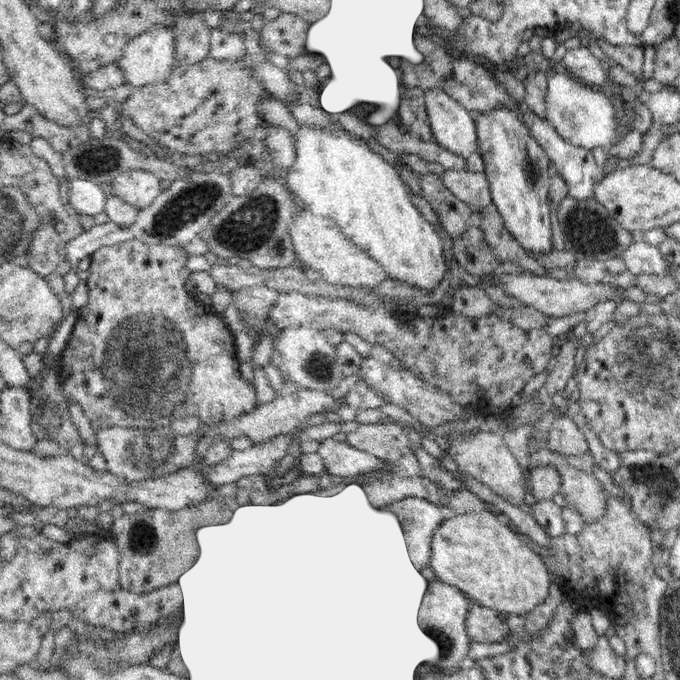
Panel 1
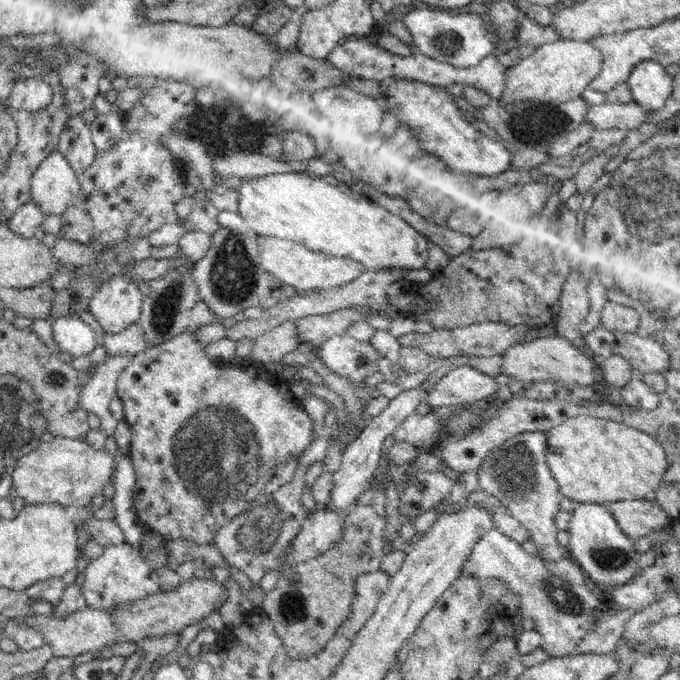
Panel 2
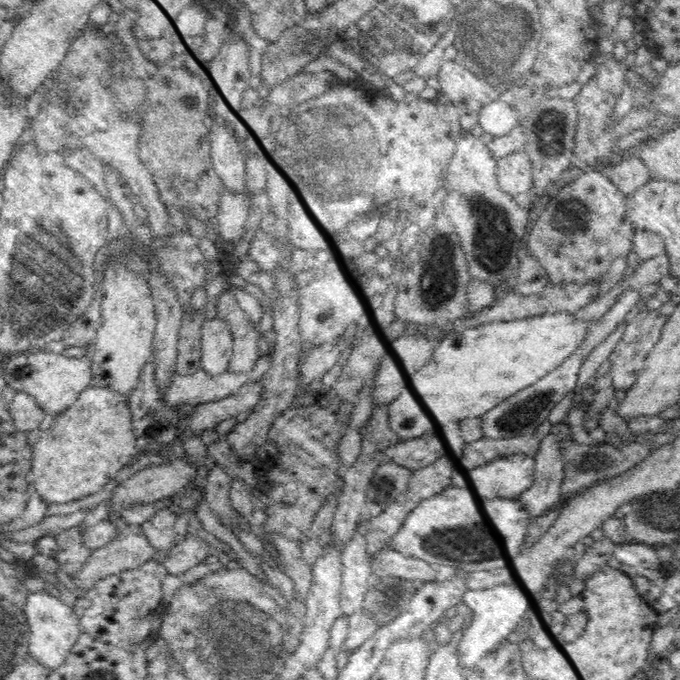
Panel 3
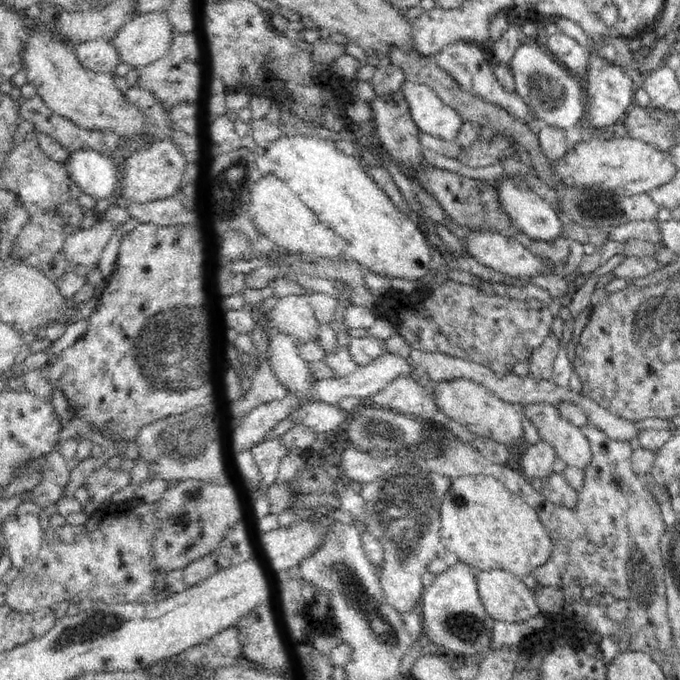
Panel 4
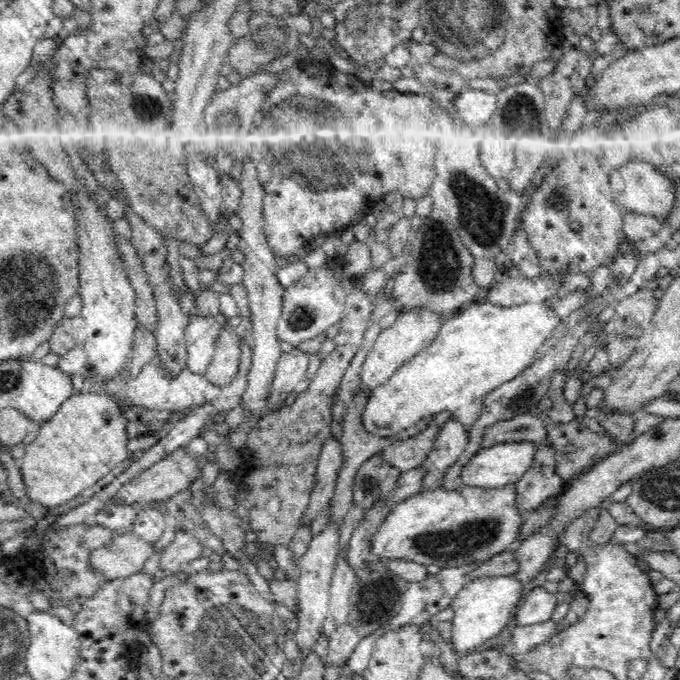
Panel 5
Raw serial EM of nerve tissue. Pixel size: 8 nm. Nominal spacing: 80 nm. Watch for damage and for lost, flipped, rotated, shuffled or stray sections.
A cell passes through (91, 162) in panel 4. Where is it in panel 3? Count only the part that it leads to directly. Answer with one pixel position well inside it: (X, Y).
(496, 119)

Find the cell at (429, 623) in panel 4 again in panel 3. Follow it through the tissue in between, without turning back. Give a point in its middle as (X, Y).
(55, 382)

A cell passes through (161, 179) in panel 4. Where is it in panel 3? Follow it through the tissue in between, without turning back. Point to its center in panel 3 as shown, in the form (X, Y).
(515, 174)

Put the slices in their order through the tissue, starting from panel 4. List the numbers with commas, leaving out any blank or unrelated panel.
4, 2, 1, 5, 3

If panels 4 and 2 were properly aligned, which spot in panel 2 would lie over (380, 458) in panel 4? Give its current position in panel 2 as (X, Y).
(471, 448)

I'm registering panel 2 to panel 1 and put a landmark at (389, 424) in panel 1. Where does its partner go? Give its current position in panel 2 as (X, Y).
(453, 372)

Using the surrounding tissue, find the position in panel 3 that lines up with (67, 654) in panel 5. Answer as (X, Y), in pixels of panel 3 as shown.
(70, 646)

